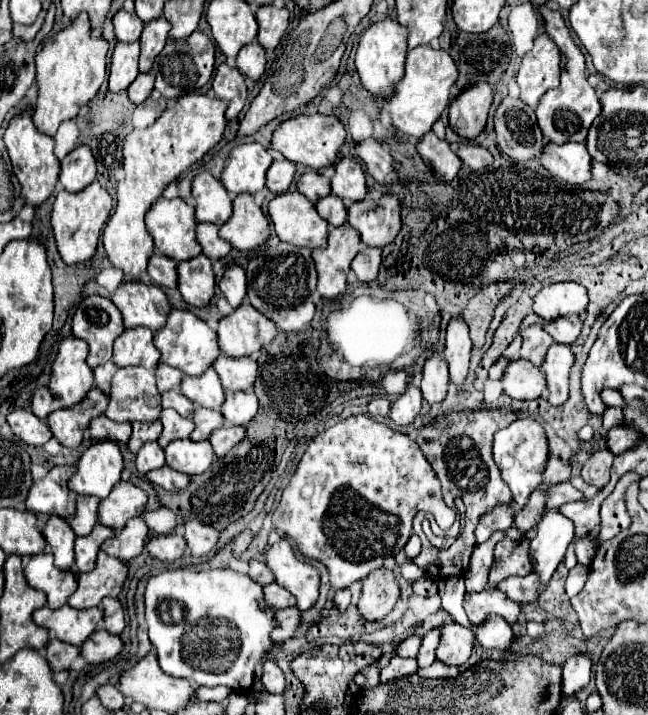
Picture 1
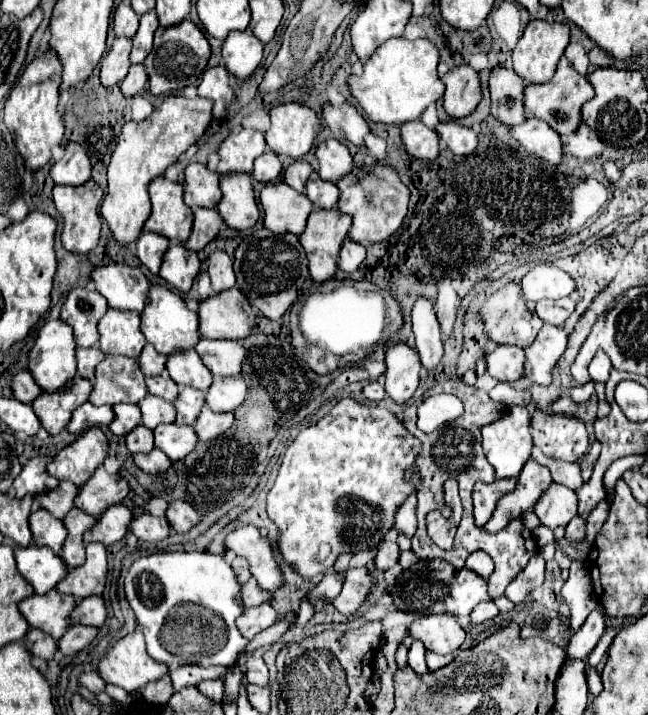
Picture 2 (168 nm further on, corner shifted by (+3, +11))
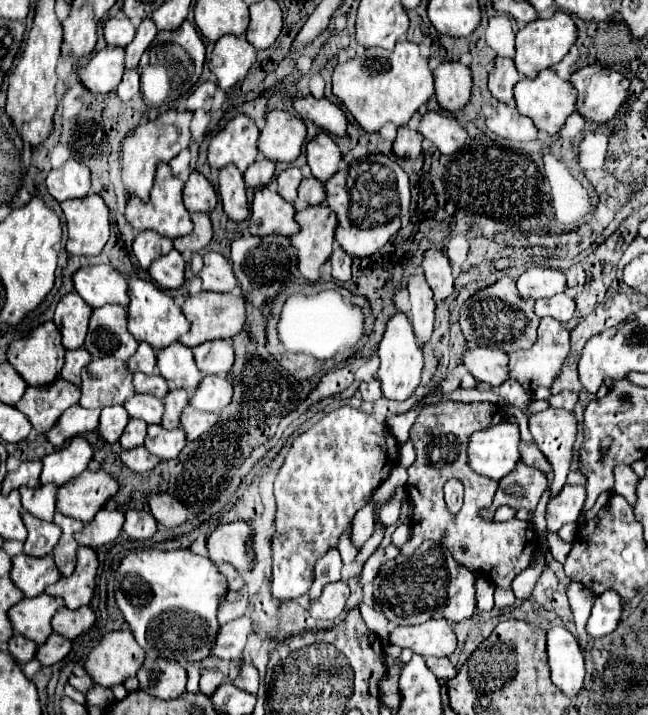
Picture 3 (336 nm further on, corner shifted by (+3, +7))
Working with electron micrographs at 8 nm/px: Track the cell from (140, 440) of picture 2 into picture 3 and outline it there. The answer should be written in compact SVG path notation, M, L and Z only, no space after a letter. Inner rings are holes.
M131 418L131 422L127 424L123 436L119 438L119 442L121 442L121 446L123 446L125 450L129 450L129 448L139 448L139 446L143 446L145 436L147 436L147 424L145 424L143 420Z

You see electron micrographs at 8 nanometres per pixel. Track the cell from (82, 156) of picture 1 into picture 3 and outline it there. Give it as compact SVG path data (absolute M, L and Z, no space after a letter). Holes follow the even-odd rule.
M69 158L61 168L55 168L49 172L45 184L49 194L57 202L63 202L69 198L83 198L91 188L89 168L77 162L75 158Z

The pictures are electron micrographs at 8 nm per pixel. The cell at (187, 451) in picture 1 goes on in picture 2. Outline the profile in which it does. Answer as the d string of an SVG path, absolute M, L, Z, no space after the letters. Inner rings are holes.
M159 424L153 430L153 434L155 434L155 446L163 450L173 462L185 458L197 444L197 436L191 426Z

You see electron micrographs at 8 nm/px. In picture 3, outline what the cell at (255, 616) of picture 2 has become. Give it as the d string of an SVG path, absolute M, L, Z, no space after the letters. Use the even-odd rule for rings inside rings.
M241 616L237 620L223 624L217 634L217 640L211 648L211 656L217 656L221 660L239 660L243 656L247 636L253 630L255 630L255 624L247 616Z

